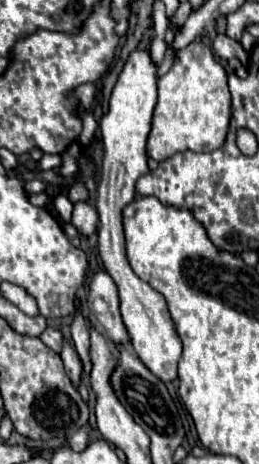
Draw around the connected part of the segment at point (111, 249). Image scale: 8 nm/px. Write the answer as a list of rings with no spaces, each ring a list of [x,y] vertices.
[[[148,45],[138,47],[130,59],[126,61],[120,79],[110,97],[110,109],[104,115],[100,129],[102,129],[102,143],[104,143],[104,159],[102,159],[102,177],[98,185],[98,251],[106,271],[118,285],[120,295],[120,313],[122,321],[128,329],[132,349],[140,357],[140,361],[164,383],[176,379],[176,365],[182,355],[182,341],[174,329],[174,321],[170,311],[166,309],[166,299],[162,293],[152,289],[146,281],[142,281],[130,267],[124,249],[124,231],[122,231],[122,209],[134,199],[136,195],[136,181],[138,177],[146,175],[148,169],[148,135],[152,125],[152,115],[156,107],[156,65],[150,59]]]

